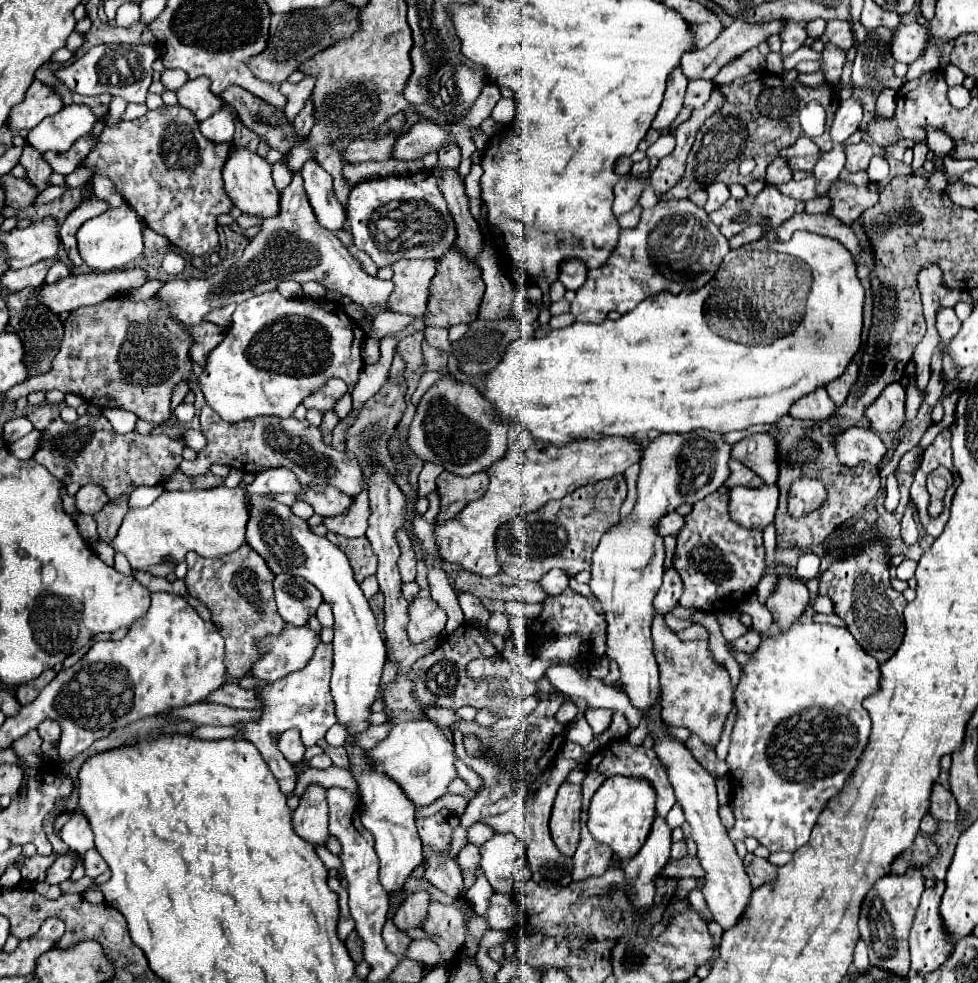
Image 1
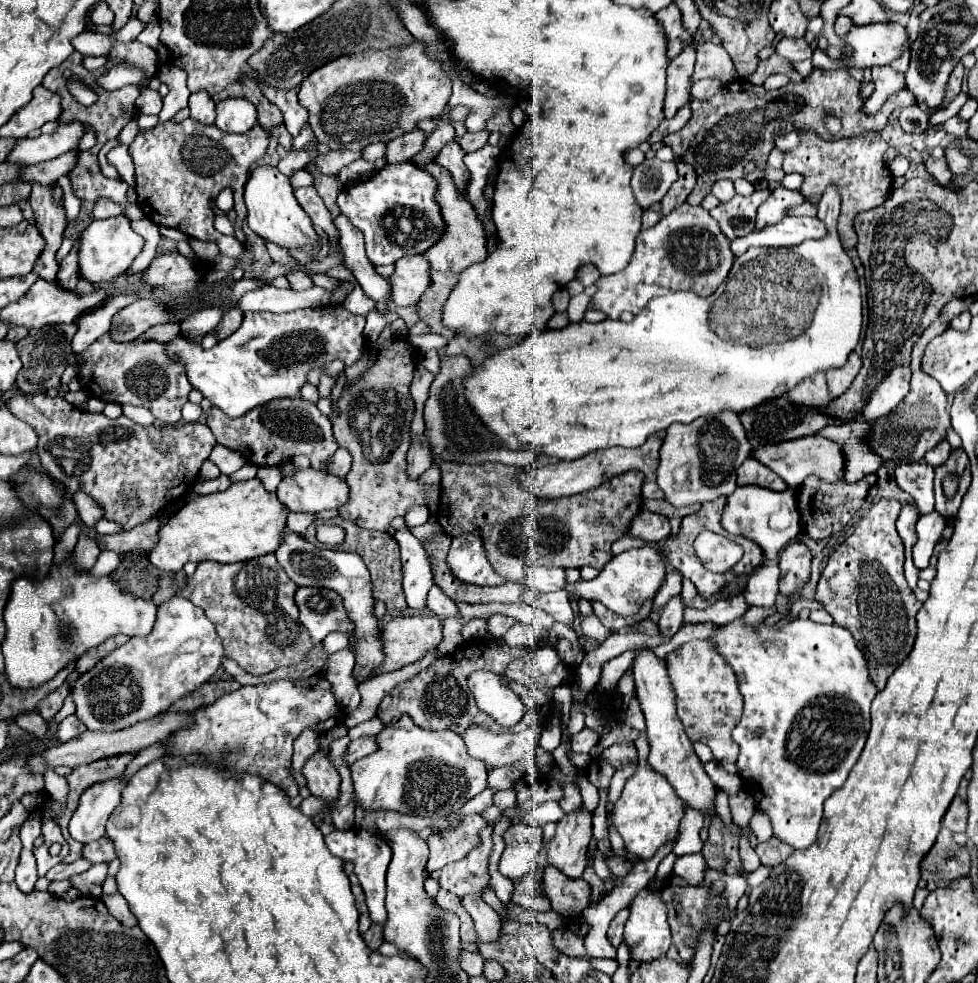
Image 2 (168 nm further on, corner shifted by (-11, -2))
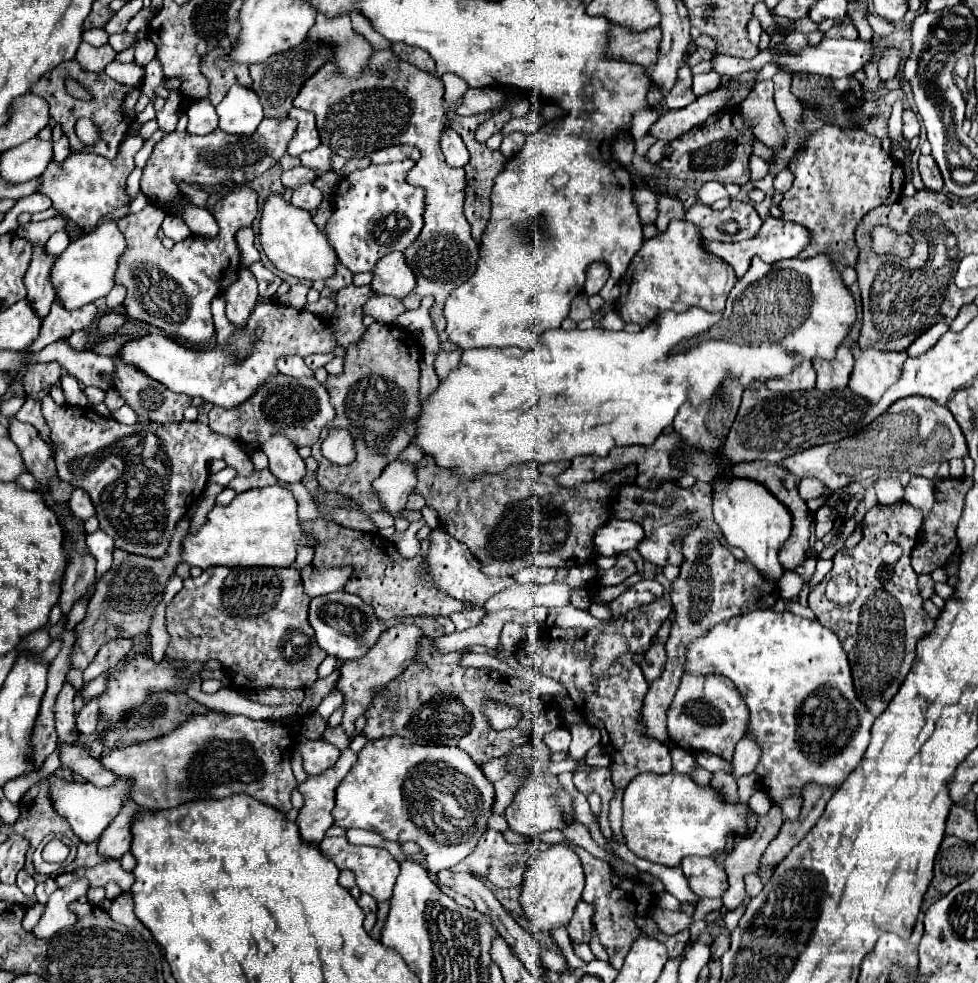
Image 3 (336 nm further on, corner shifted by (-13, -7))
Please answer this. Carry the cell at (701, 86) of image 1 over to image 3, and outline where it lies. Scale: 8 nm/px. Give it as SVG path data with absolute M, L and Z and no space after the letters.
M715 70L693 76L693 92L695 96L703 96L707 92L715 92L719 88L719 74Z

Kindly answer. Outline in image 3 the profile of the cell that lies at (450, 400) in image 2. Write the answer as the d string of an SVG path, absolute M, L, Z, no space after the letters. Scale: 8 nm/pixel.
M441 350L441 352L437 354L437 358L435 358L437 376L439 376L439 378L445 378L453 368L457 368L459 358L461 358L461 350L453 350L453 352Z

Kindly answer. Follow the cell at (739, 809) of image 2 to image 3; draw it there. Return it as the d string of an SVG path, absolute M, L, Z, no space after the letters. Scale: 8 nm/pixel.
M743 736L733 756L733 776L741 778L745 774L751 774L759 758L761 758L761 748L757 748L757 742L753 738L747 740L747 736Z

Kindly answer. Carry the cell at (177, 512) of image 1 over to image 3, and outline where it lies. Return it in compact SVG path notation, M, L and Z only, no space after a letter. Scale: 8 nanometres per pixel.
M265 486L235 496L229 506L215 506L207 516L207 524L195 536L187 534L181 560L201 570L211 566L291 568L297 546L315 548L315 538L301 528L295 496L283 486Z

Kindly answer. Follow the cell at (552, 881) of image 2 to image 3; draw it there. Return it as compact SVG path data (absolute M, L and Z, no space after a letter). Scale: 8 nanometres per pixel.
M581 900L567 926L571 944L589 944L591 942L591 916L593 916L593 906Z

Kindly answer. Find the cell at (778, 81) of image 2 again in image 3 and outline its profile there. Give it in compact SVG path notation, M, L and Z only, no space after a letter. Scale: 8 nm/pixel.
M759 82L753 92L741 102L741 116L749 122L757 140L769 148L783 148L787 132L781 124L779 112L773 102L773 82Z

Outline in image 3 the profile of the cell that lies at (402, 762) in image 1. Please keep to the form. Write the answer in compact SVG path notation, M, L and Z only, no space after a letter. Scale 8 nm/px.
M385 736L367 742L359 752L355 766L349 770L345 780L341 780L335 796L333 818L335 824L345 830L373 830L385 840L399 844L413 840L425 852L429 874L435 876L443 868L453 868L465 856L469 856L473 848L477 848L477 840L485 834L487 820L493 816L493 802L493 784L485 778L481 768L459 748L419 746L401 736Z

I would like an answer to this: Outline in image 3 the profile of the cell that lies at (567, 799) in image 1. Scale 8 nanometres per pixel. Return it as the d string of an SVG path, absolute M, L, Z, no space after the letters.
M553 844L549 850L541 852L531 866L527 866L521 884L519 904L523 908L529 924L541 932L551 936L553 928L565 928L573 916L573 908L581 900L581 892L585 886L585 876L577 854L569 848L569 844Z

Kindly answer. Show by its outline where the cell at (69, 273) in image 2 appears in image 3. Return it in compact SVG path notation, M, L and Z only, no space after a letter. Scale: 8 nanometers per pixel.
M53 304L49 316L41 324L41 332L39 332L37 340L33 340L33 344L29 344L29 348L25 348L25 352L37 354L47 344L61 340L61 338L69 338L77 330L89 328L95 322L95 318L97 318L97 308L93 304L85 304L75 312L67 312L63 306Z

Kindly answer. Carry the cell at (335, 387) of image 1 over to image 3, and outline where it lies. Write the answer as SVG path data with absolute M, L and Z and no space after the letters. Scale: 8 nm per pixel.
M313 354L305 358L305 364L315 372L319 366L325 366L329 360L333 360L333 354Z

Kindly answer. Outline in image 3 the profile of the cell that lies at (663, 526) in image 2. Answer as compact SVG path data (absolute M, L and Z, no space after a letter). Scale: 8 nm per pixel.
M609 520L605 528L597 528L597 536L593 536L593 544L597 544L597 558L599 556L619 556L645 538L643 528L633 524L631 520Z

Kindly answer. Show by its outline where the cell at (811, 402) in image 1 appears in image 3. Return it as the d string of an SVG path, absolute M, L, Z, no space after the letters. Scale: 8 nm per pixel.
M803 360L799 366L793 368L793 372L789 376L769 378L767 388L773 388L777 392L793 392L793 390L815 388L815 370L813 370L809 360Z

